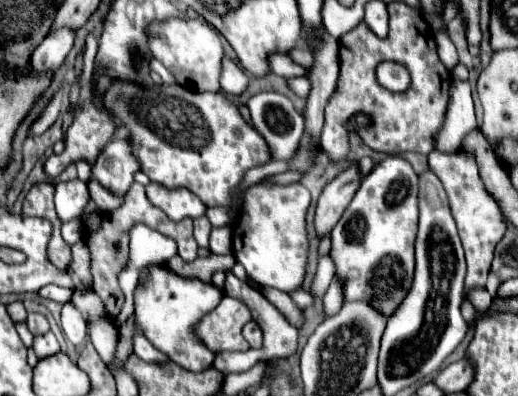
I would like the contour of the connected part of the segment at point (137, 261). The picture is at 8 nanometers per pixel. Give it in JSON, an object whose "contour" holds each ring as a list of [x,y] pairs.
{"contour":[[[136,223],[130,229],[130,261],[126,269],[120,273],[120,287],[126,295],[126,303],[116,317],[116,327],[122,327],[128,315],[134,311],[134,289],[138,283],[138,273],[142,267],[156,265],[156,263],[166,263],[170,257],[176,255],[176,243],[158,231],[150,229],[144,223]]]}

